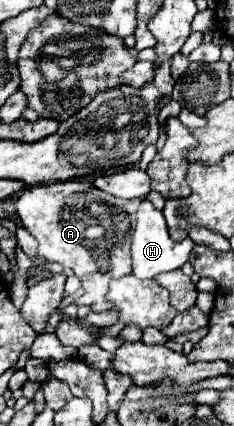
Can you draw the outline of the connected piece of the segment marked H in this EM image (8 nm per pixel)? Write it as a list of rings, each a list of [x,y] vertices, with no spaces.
[[[142,200],[140,208],[136,212],[136,228],[134,228],[132,244],[130,244],[130,250],[132,250],[132,274],[136,278],[148,280],[148,278],[154,278],[154,276],[158,276],[162,272],[182,268],[182,264],[188,260],[188,256],[192,252],[192,246],[194,246],[194,242],[190,238],[174,242],[168,236],[168,228],[166,228],[162,212],[156,210],[150,200]]]

